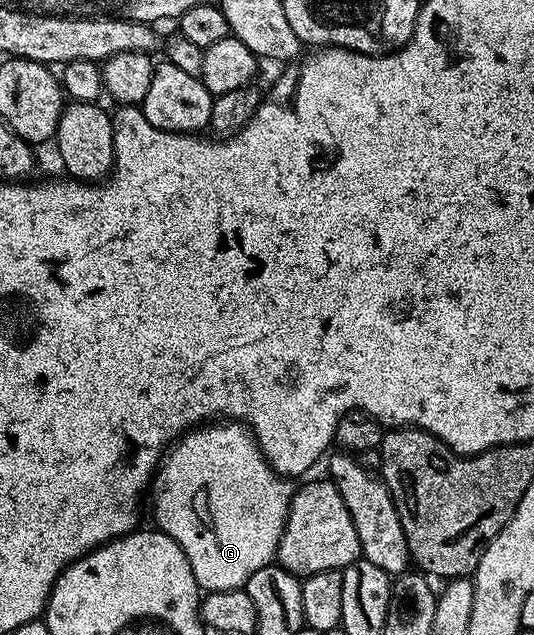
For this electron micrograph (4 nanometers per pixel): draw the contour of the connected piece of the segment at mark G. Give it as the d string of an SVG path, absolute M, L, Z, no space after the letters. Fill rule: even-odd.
M208 422L184 432L174 447L160 460L149 485L149 504L151 500L151 508L155 511L154 527L165 533L169 538L173 538L173 542L177 542L177 546L181 546L181 550L185 550L185 558L189 558L189 566L193 566L193 578L197 578L199 587L204 593L243 588L247 580L253 578L253 574L257 574L257 570L261 570L266 564L272 563L276 559L281 534L285 530L292 495L292 481L275 474L271 465L263 456L263 451L255 443L251 429L239 422Z

